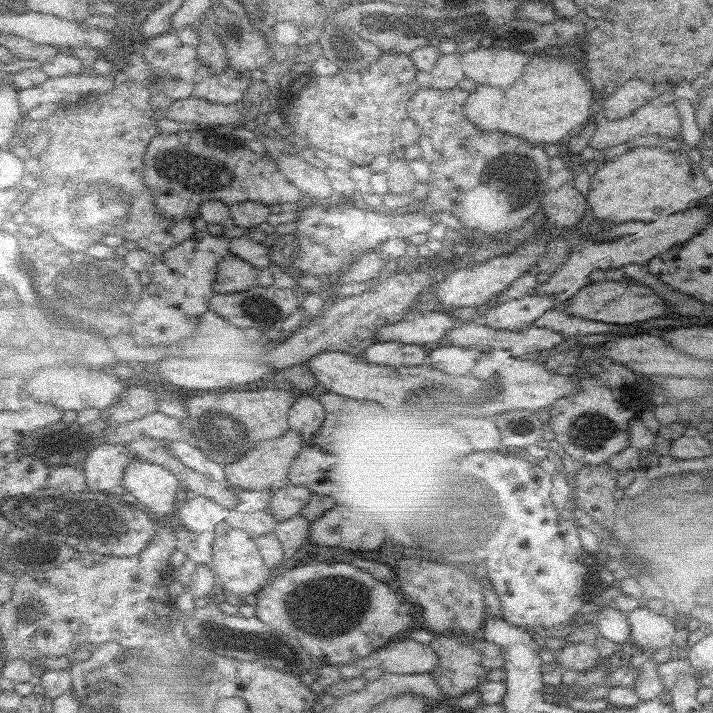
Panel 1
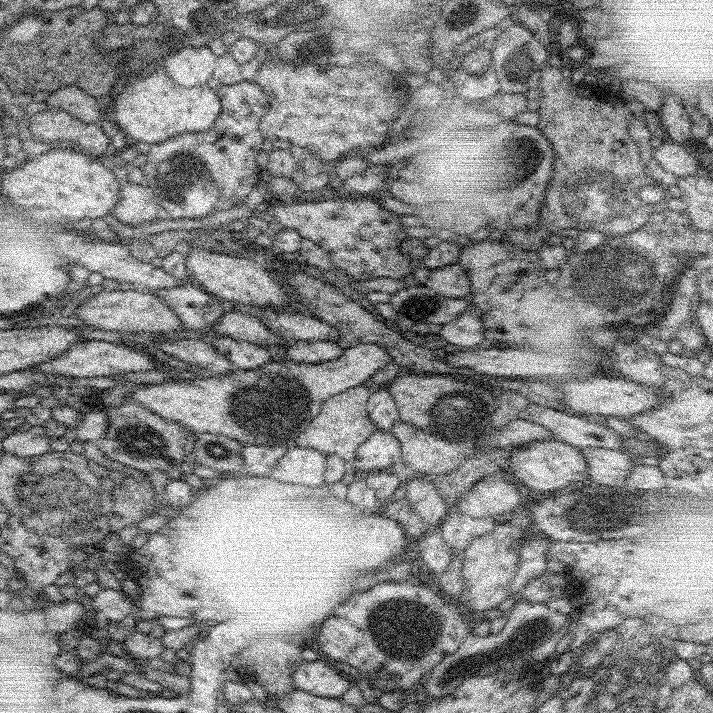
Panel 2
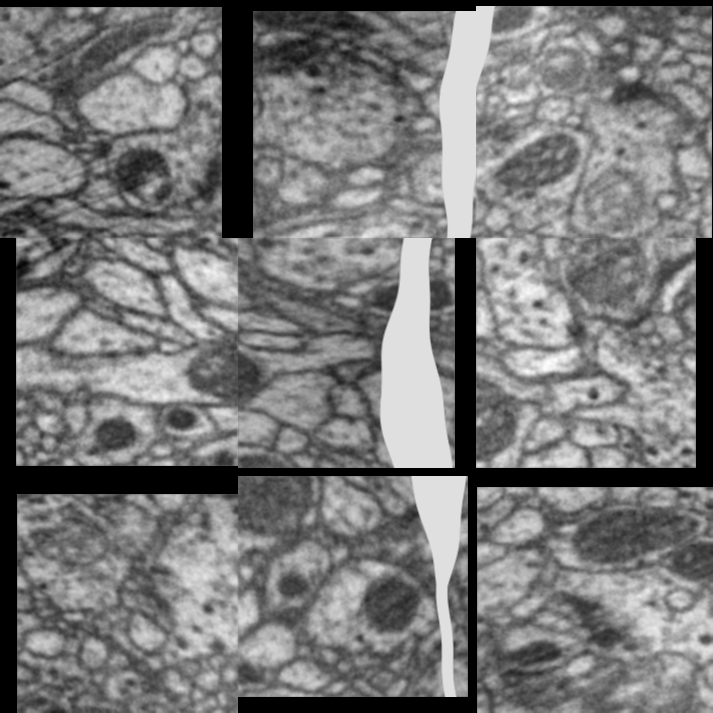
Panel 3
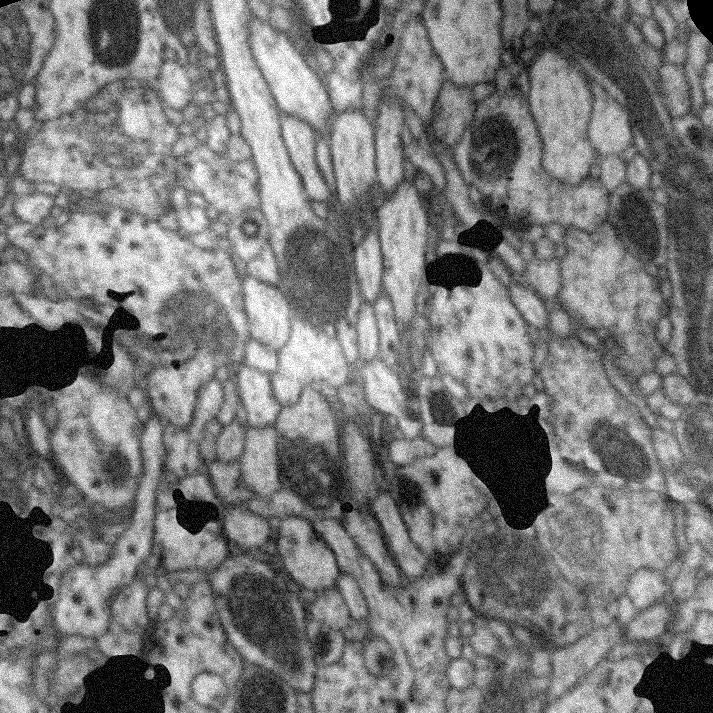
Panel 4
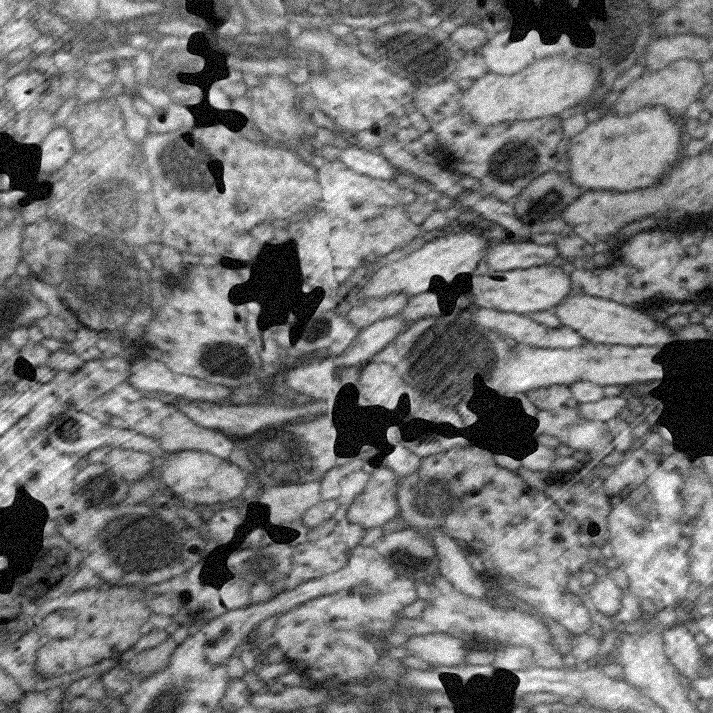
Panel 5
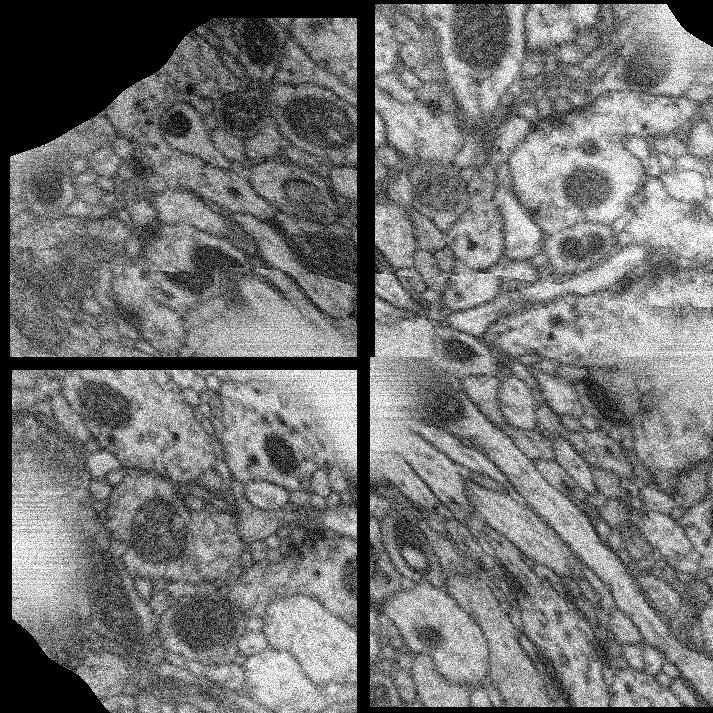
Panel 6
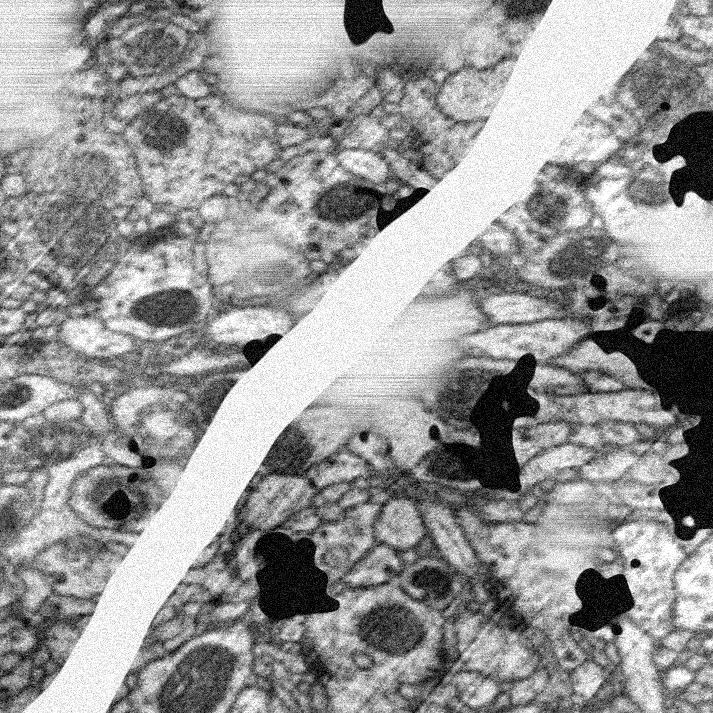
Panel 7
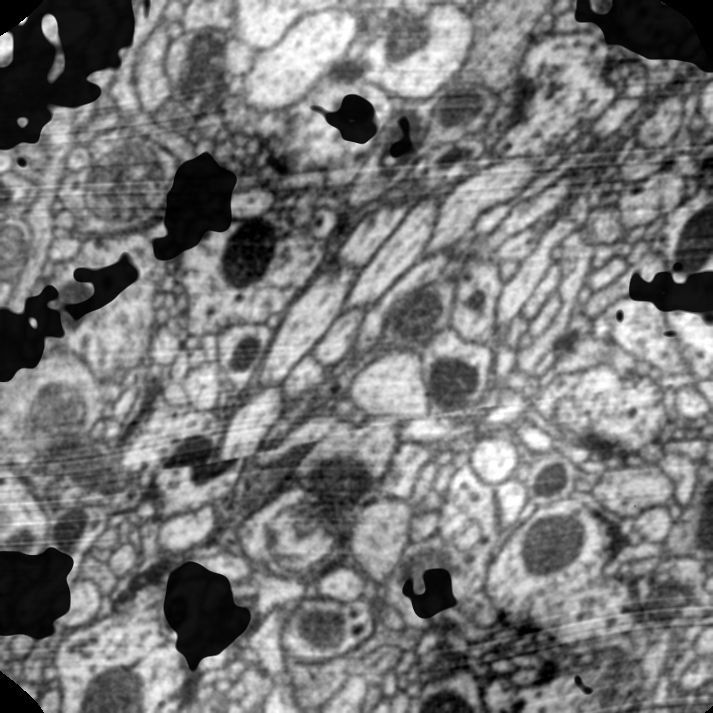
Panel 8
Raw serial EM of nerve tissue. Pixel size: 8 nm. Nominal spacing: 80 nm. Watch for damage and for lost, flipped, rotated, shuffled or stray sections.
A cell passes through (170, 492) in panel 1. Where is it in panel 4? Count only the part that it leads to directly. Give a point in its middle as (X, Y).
(302, 556)

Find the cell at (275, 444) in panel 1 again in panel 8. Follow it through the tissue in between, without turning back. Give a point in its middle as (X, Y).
(381, 532)

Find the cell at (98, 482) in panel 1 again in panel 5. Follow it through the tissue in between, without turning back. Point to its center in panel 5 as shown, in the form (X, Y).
(131, 465)

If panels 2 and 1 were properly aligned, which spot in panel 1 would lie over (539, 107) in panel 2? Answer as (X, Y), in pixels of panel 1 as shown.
(145, 114)

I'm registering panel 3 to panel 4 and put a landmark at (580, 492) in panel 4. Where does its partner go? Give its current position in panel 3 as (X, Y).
(587, 178)

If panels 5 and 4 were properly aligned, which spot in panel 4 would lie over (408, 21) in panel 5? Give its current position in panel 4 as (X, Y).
(669, 216)

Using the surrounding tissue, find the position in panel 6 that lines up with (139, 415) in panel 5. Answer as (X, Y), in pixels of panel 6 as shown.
(204, 176)

